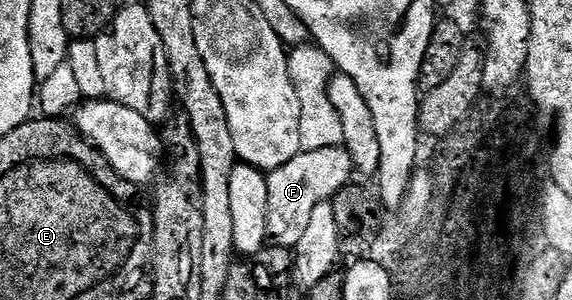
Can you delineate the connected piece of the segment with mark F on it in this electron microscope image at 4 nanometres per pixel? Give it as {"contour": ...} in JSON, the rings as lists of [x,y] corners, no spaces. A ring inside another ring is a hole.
{"contour":[[[345,146],[332,149],[316,149],[315,151],[299,151],[292,161],[280,165],[280,169],[266,175],[266,200],[268,201],[268,229],[267,236],[272,240],[273,246],[297,248],[300,237],[304,237],[304,229],[308,229],[308,217],[316,205],[333,200],[334,194],[340,188],[351,182],[350,174],[355,174],[354,157],[346,152]]]}

